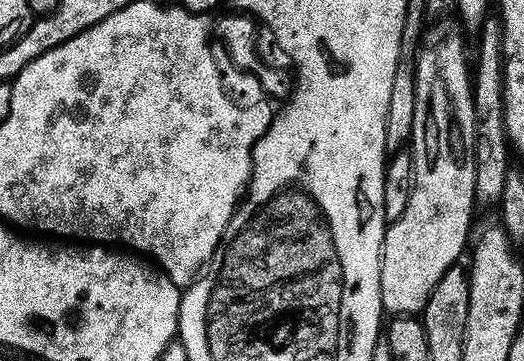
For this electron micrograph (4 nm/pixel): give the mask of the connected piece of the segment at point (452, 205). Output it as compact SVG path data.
M453 21L430 27L416 64L416 117L410 133L414 156L412 196L404 216L387 225L382 241L380 296L383 311L390 316L421 315L440 276L459 261L465 246L467 249L470 221L476 213L472 66L468 54L466 58L463 31Z

